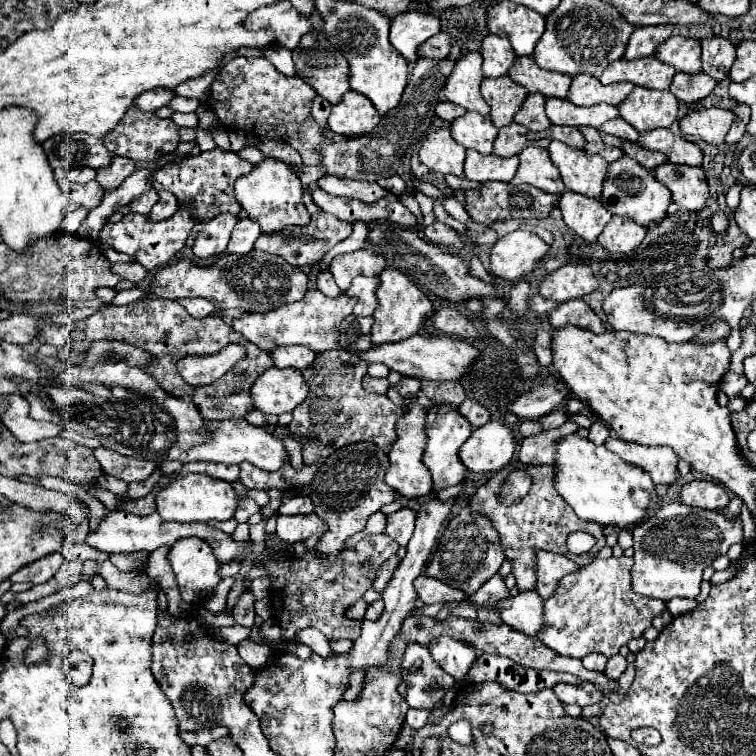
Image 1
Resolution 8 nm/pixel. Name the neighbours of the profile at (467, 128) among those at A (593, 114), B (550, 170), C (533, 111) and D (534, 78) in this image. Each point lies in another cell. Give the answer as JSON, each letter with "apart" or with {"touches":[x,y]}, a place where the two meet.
{"A":"apart","B":"apart","C":"apart","D":"apart"}

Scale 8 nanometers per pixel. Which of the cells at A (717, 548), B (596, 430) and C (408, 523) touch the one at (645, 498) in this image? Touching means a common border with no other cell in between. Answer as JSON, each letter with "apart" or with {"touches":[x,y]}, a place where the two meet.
{"A":{"touches":[647,517]},"B":{"touches":[594,442]},"C":"apart"}

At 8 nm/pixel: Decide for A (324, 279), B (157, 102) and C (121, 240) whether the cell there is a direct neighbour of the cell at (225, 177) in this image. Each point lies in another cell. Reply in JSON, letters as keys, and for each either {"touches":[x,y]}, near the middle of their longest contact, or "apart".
{"A":"apart","B":"apart","C":{"touches":[189,214]}}

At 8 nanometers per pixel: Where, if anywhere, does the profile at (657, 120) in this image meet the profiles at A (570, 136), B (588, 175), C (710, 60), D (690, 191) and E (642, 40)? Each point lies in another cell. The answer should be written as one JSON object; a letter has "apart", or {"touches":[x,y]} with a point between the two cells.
{"A":"apart","B":"apart","C":"apart","D":"apart","E":"apart"}

